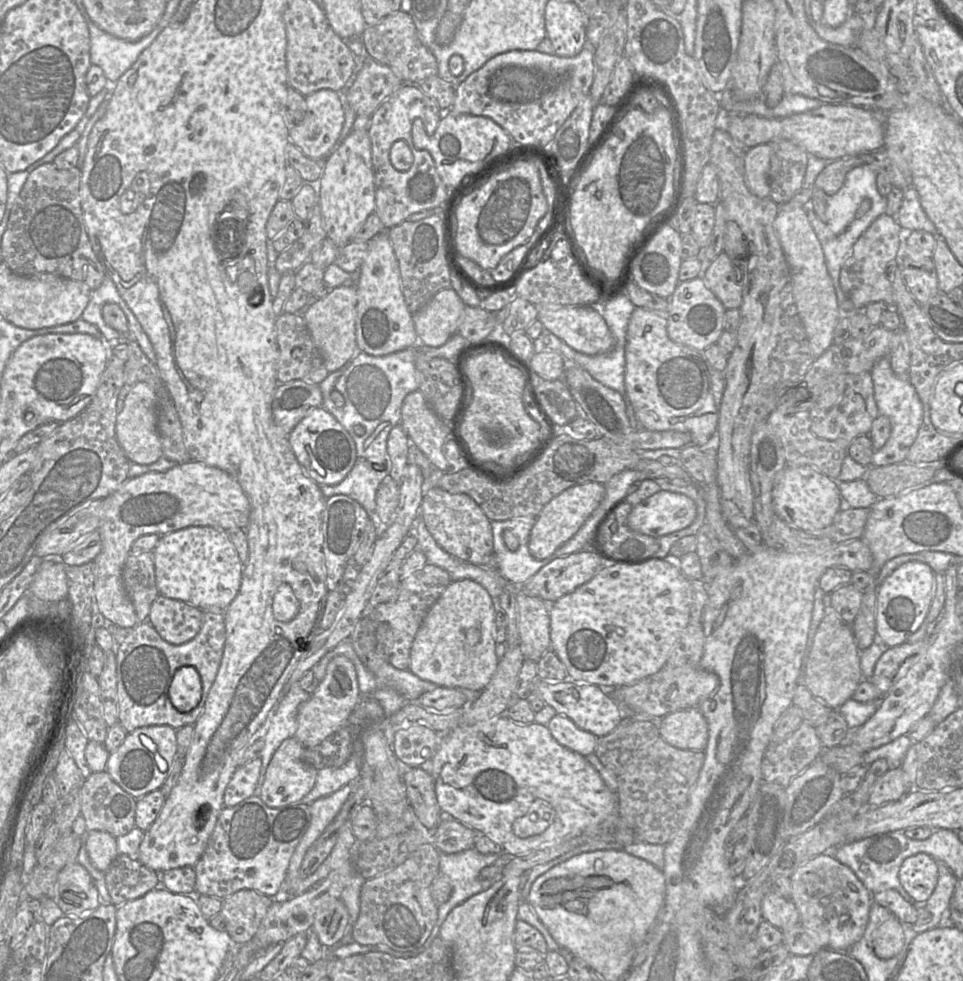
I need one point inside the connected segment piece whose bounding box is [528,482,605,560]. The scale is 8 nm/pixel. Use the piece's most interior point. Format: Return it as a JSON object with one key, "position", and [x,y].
{"position":[563,516]}

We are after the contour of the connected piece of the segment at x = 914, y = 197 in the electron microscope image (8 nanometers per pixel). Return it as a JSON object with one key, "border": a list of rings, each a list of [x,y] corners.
{"border":[[[910,186],[904,190],[902,204],[895,219],[900,228],[908,230],[924,230],[933,235],[939,234],[935,224],[924,212],[917,191]]]}

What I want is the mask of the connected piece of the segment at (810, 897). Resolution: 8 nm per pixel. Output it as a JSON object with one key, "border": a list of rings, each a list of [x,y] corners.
{"border":[[[823,853],[799,866],[790,879],[791,899],[800,913],[801,924],[819,936],[824,948],[847,951],[862,938],[872,895],[848,866],[831,853]]]}

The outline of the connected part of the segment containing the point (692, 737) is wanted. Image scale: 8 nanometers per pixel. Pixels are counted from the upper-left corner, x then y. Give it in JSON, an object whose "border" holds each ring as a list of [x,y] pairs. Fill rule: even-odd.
{"border":[[[698,707],[676,711],[657,721],[660,736],[670,745],[703,751],[708,742],[708,724]]]}

